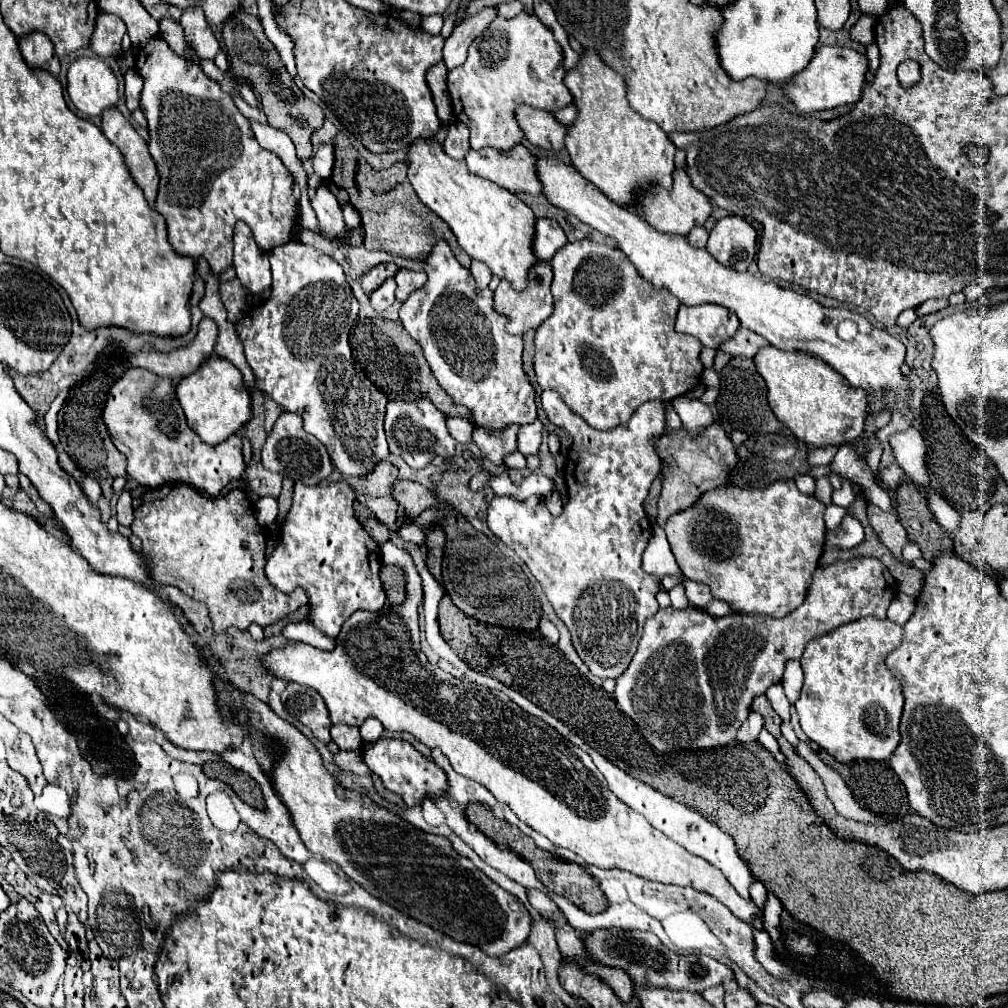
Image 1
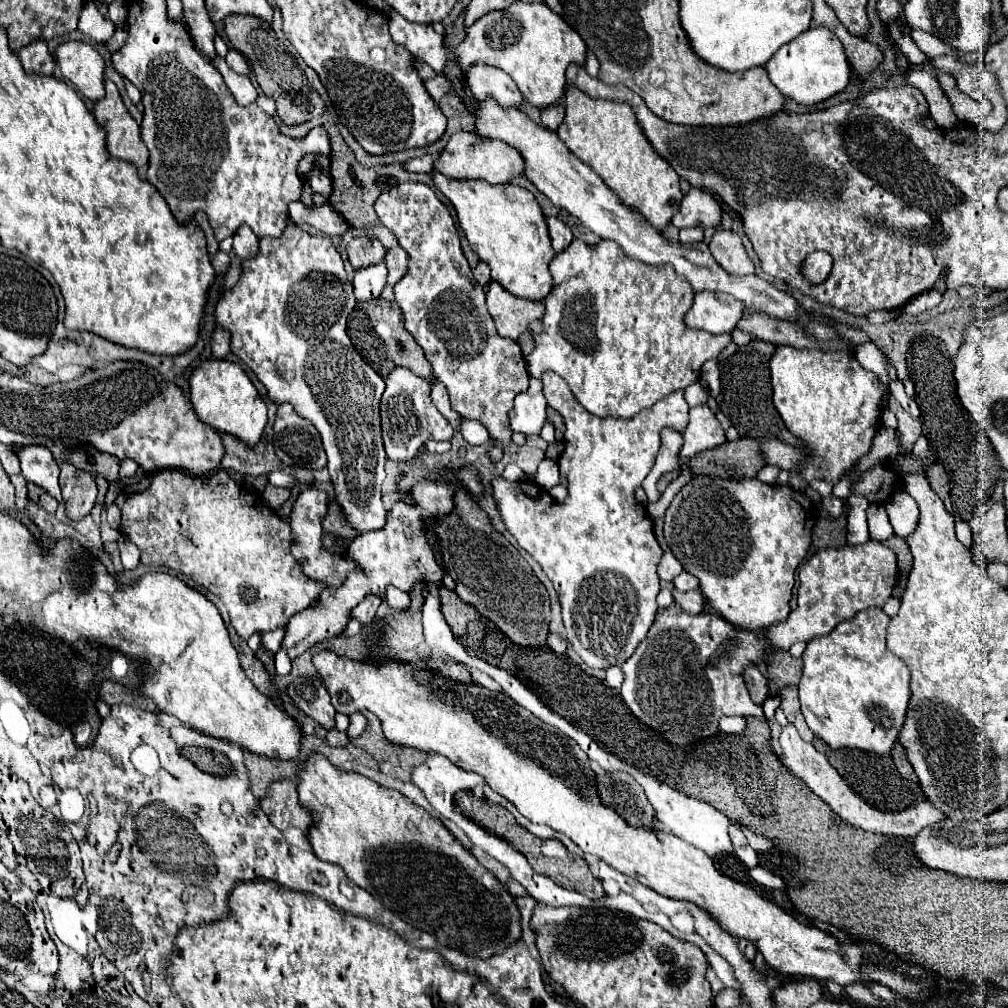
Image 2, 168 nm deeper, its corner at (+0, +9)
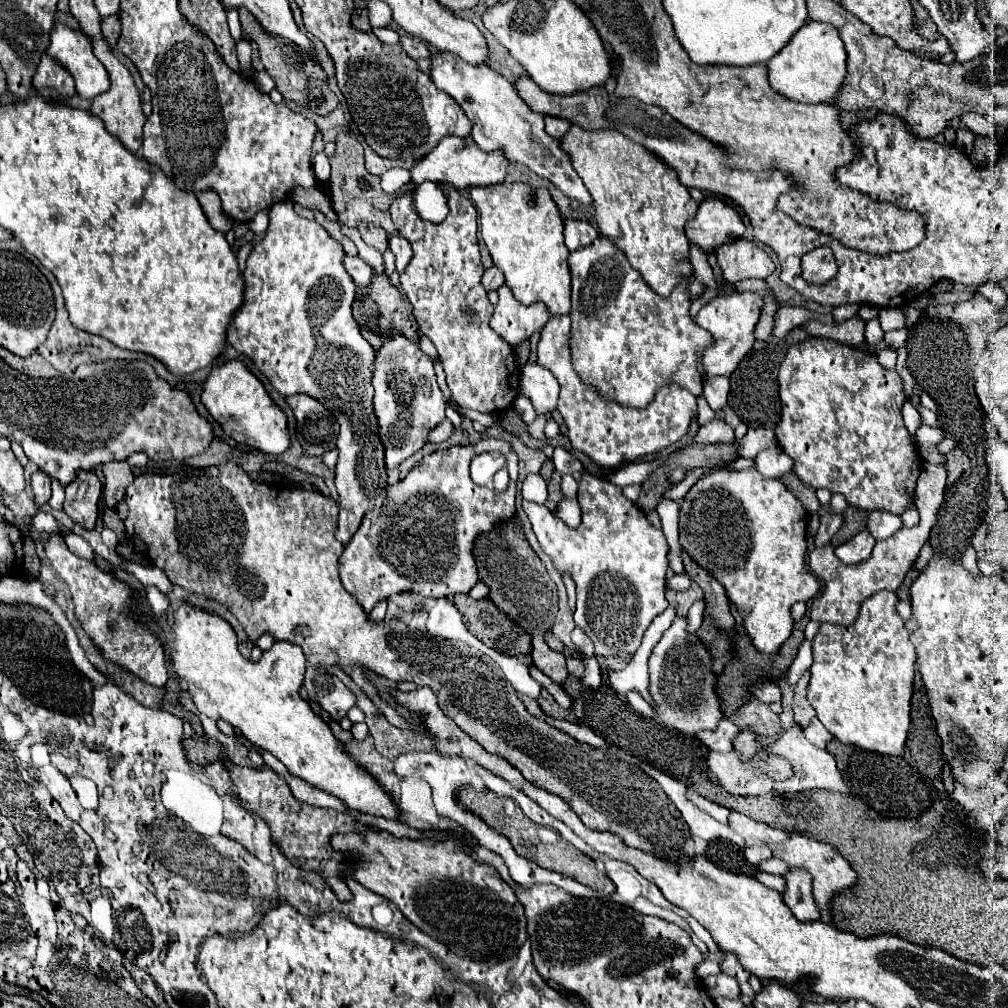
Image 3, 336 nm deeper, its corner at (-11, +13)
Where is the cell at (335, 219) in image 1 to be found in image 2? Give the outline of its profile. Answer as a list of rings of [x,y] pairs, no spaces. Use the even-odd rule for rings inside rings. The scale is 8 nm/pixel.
[[[313,166],[313,168],[307,172],[305,178],[309,180],[309,184],[311,184],[311,188],[313,188],[315,192],[323,194],[325,198],[329,198],[329,176],[325,176],[317,166]]]

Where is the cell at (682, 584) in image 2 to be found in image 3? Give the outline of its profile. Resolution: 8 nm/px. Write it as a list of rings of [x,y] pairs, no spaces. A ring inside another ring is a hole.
[[[676,574],[674,578],[670,578],[666,584],[668,584],[668,588],[672,588],[672,590],[688,590],[690,588],[690,576],[688,574]]]

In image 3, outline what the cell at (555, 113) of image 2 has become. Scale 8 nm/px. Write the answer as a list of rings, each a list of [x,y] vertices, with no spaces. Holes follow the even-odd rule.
[[[544,116],[546,118],[546,132],[554,138],[562,138],[566,134],[566,130],[570,128],[570,122],[568,120],[562,120],[562,118],[554,118],[554,116]]]

